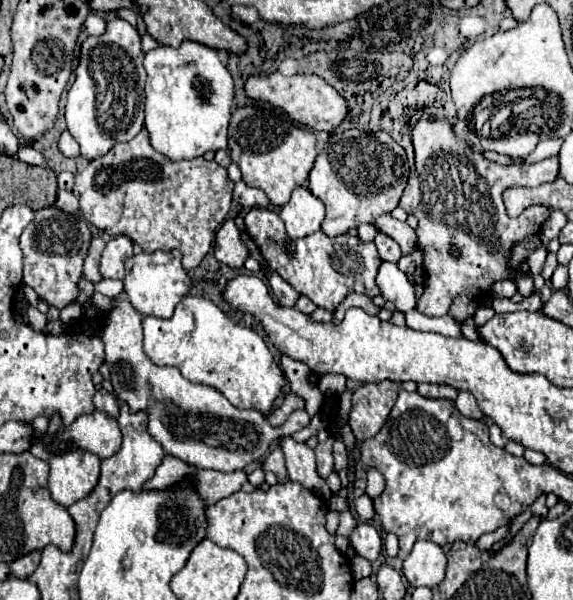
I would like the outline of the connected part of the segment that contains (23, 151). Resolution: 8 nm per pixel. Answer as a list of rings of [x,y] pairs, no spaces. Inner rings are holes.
[[[20,146],[18,152],[18,159],[26,164],[32,166],[43,166],[45,165],[42,154],[35,150],[32,146]]]

